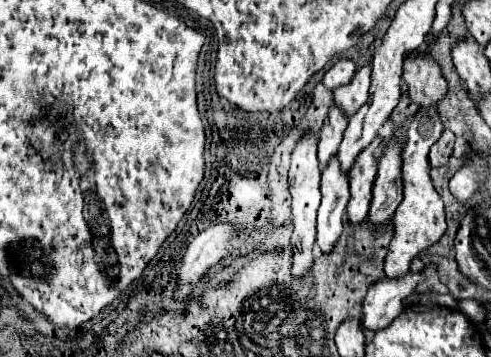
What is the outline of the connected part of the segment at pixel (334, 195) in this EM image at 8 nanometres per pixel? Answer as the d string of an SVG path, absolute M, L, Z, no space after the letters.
M333 157L321 175L321 205L317 211L317 245L323 253L329 253L329 249L333 249L333 243L341 235L341 229L343 229L341 221L343 221L347 203L349 203L349 177L341 169L339 159Z

